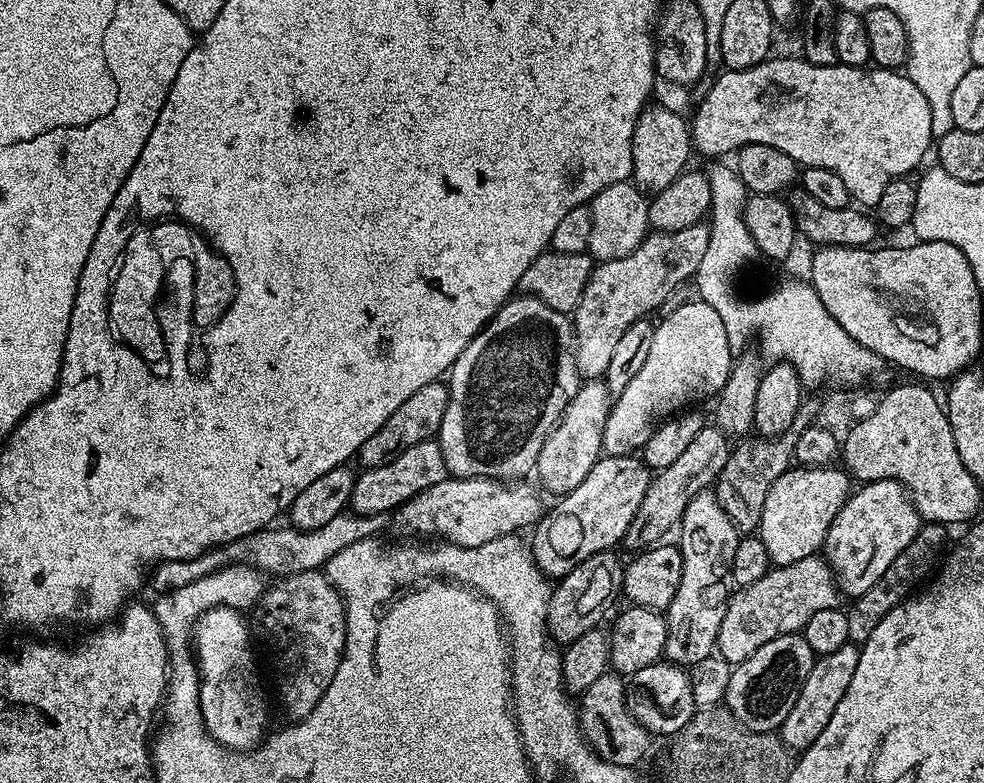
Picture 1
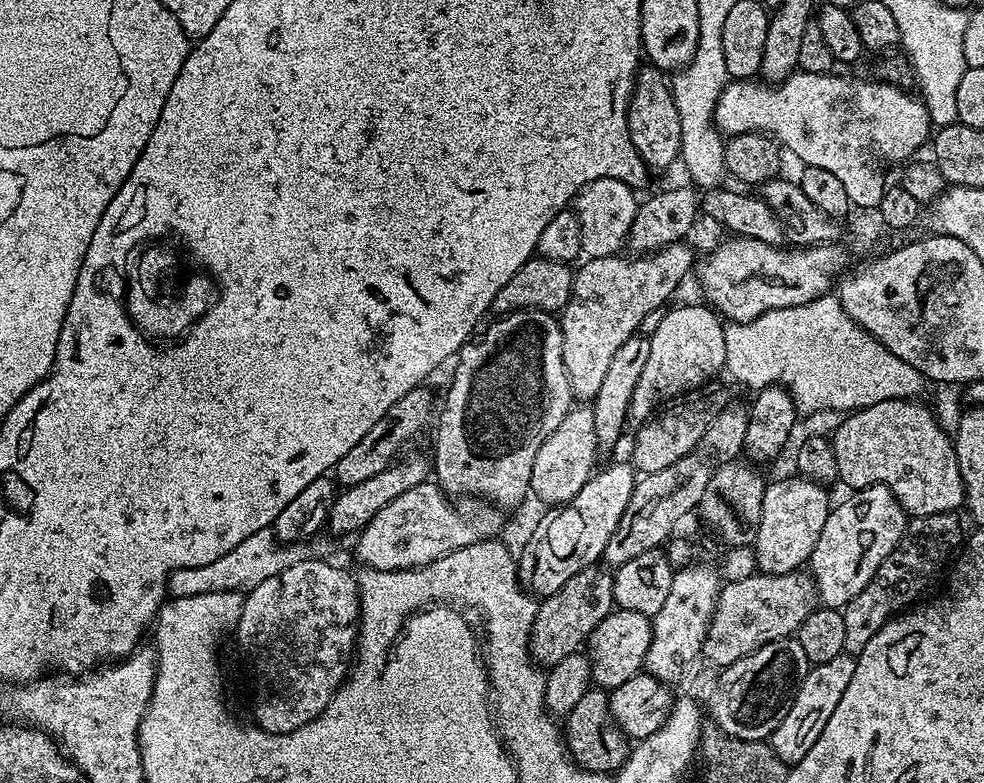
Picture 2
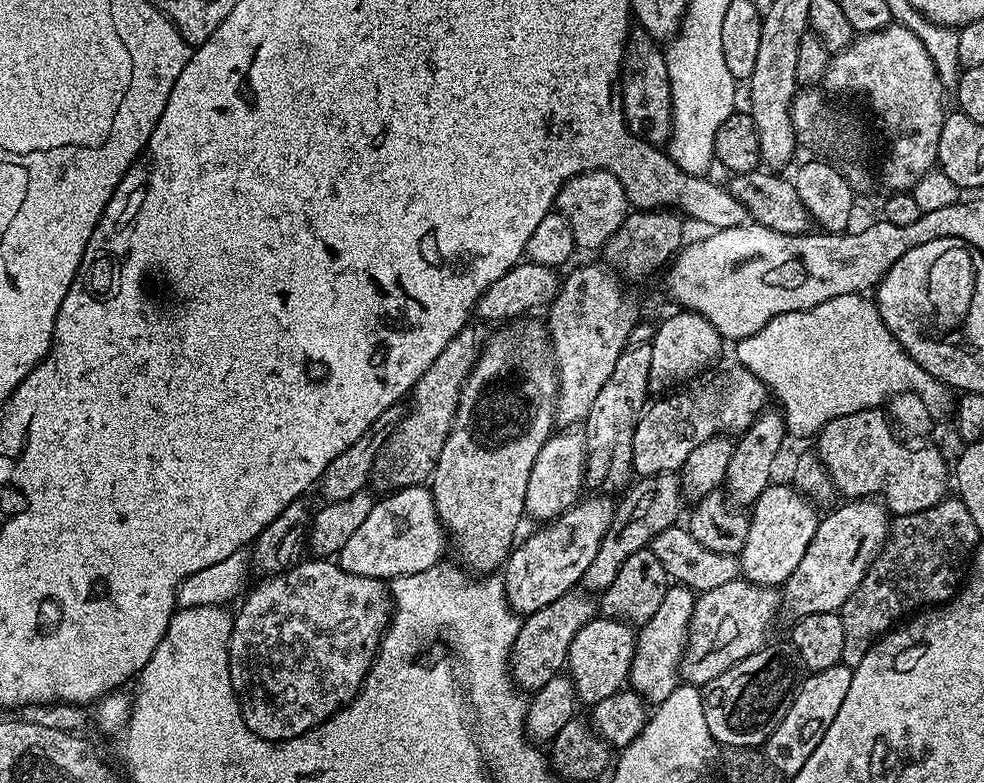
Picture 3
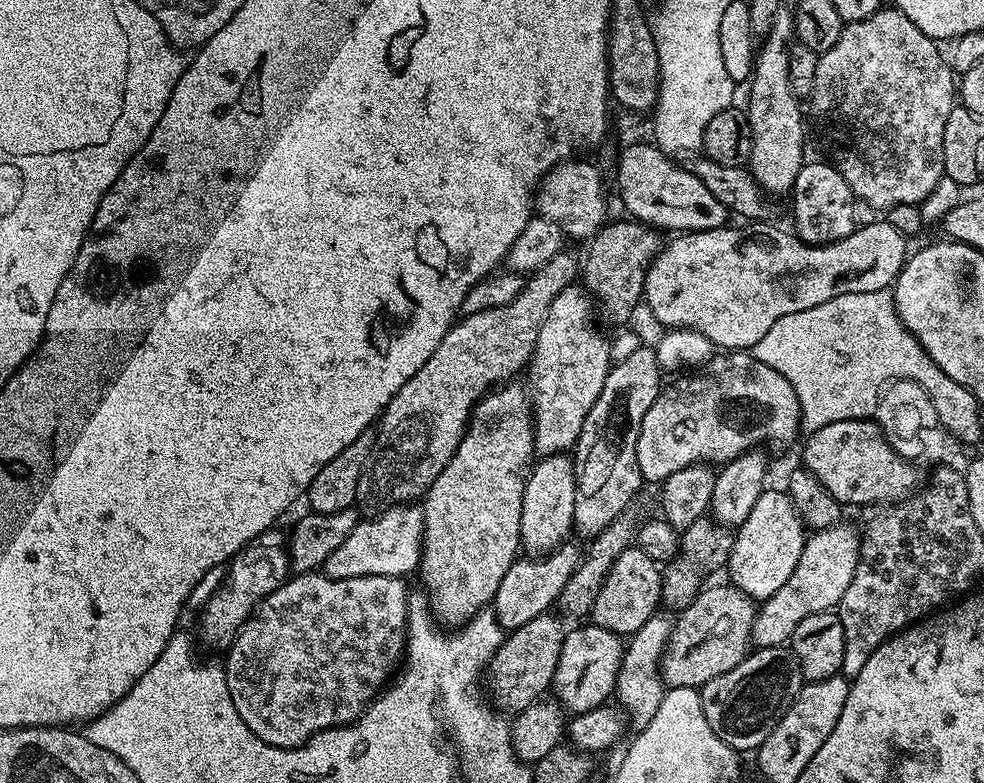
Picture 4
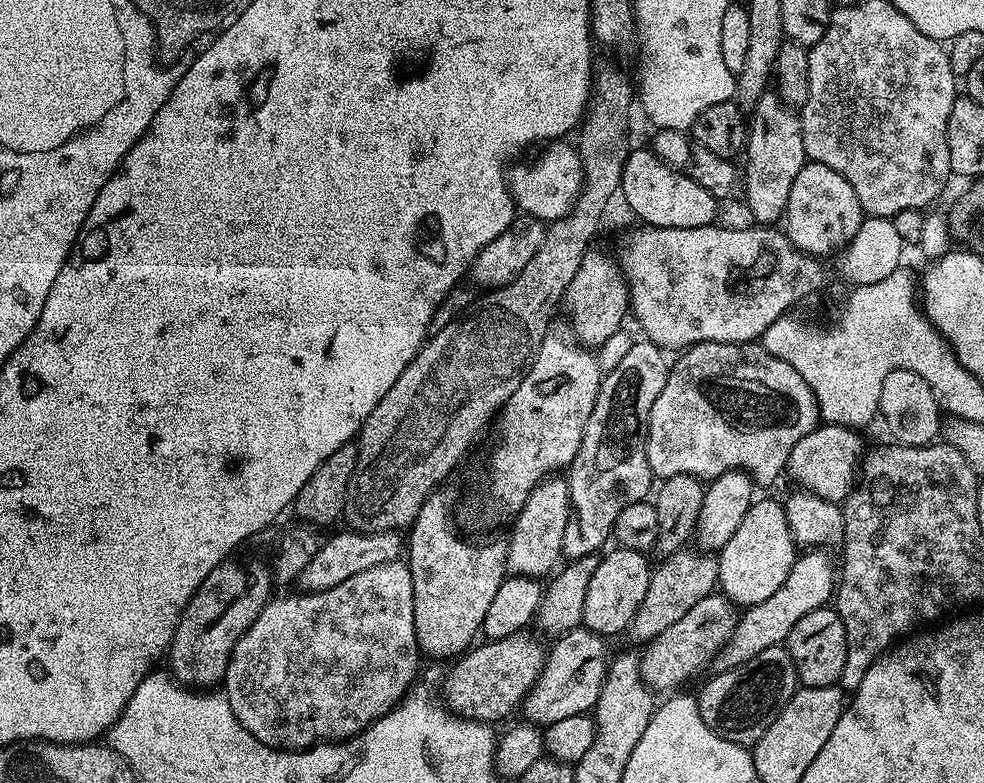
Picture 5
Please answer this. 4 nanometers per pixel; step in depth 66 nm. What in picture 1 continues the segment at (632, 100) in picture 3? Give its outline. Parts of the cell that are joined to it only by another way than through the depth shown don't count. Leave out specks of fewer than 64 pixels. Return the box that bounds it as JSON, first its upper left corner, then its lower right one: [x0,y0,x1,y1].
[631,103,694,194]

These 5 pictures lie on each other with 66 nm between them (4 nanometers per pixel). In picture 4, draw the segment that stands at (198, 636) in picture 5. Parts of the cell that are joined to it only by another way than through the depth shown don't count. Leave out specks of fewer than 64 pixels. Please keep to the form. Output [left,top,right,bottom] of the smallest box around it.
[200,530,290,650]

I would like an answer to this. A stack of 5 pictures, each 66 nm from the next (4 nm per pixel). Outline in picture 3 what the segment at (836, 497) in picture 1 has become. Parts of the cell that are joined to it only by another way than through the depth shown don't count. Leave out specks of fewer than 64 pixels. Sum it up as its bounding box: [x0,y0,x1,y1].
[738,482,821,588]

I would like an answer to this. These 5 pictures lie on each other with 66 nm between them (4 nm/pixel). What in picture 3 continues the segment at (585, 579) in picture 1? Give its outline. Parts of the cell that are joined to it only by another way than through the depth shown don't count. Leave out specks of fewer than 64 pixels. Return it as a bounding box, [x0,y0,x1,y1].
[510,586,598,694]

